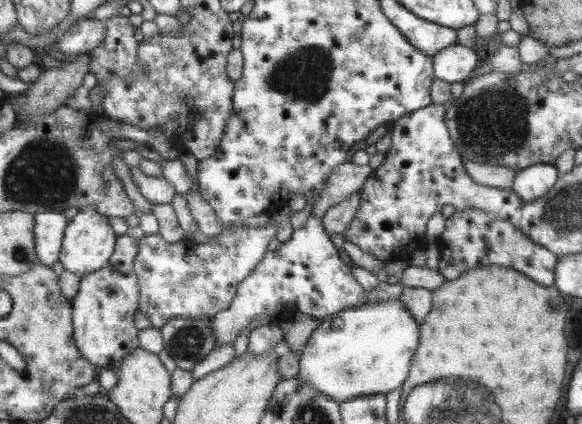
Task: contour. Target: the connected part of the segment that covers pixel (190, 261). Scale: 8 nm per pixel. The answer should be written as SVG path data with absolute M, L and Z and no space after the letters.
M271 217L270 225L265 228L247 228L238 224L200 244L193 243L191 237L168 242L160 233L141 238L135 261L141 292L140 311L148 316L151 327L159 330L175 318L202 321L215 317L232 304L239 285L261 264L268 253L269 241L277 234L278 223Z

